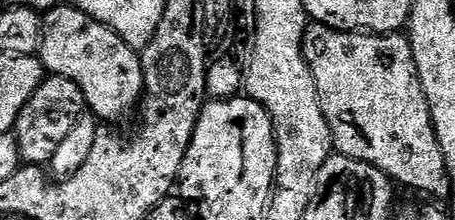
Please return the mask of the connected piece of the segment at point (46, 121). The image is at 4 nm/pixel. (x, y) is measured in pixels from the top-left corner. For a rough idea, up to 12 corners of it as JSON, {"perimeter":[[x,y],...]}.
{"perimeter":[[43,80],[18,115],[23,161],[49,165],[86,111],[76,82]]}

